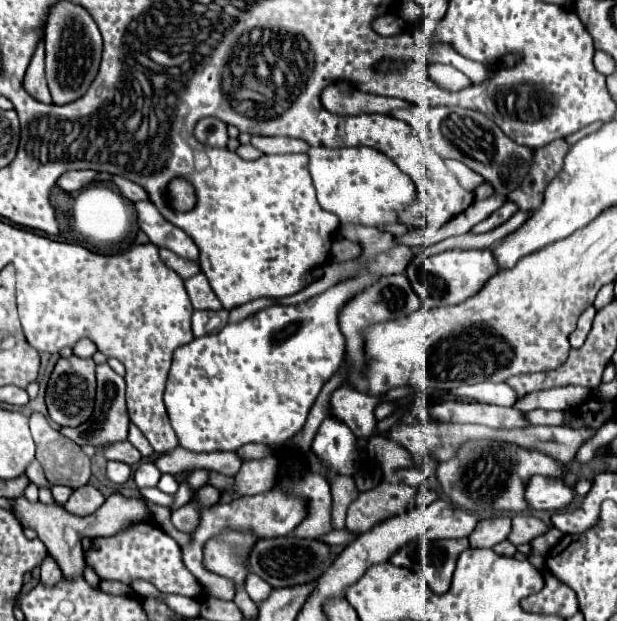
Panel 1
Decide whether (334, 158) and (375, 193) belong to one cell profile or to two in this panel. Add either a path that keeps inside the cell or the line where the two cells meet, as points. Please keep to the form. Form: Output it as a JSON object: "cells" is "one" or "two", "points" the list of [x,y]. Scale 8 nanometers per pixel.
{"cells":"one","points":[[351,191]]}

